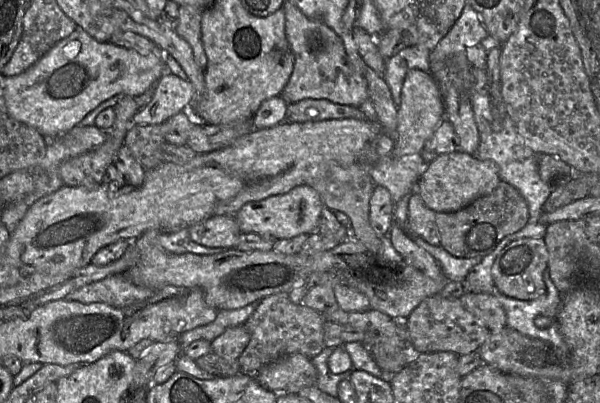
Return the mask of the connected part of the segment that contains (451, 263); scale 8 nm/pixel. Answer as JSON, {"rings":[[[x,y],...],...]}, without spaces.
{"rings":[[[410,234],[413,241],[430,253],[442,268],[450,282],[463,282],[471,269],[480,263],[482,257],[457,257],[446,251],[441,245],[432,245],[420,236]]]}

